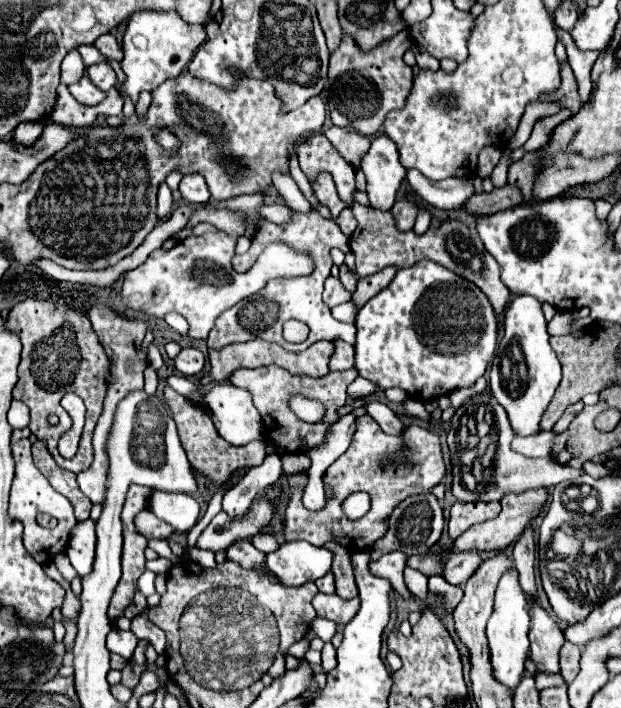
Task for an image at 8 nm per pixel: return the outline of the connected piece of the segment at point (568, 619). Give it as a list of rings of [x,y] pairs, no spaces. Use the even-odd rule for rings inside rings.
[[[550,576],[542,578],[542,585],[556,616],[562,618],[564,624],[574,624],[592,612],[592,606],[586,608],[586,604],[582,606],[577,600],[572,600],[568,594],[564,594],[564,590],[558,584],[554,584]]]

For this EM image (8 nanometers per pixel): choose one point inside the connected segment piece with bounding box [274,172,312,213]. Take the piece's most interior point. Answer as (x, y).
(293, 198)

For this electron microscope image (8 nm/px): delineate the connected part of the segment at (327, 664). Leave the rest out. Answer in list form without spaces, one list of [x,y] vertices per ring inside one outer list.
[[[328,642],[328,644],[324,644],[324,648],[322,648],[322,668],[324,668],[324,672],[330,672],[334,666],[336,666],[336,650],[334,650],[334,646]]]

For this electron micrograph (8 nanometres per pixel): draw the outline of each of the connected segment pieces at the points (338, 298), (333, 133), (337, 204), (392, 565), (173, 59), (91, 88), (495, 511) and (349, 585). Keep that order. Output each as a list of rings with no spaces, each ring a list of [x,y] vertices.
[[[326,278],[326,282],[324,282],[324,302],[328,306],[338,306],[342,302],[348,302],[348,292],[342,288],[338,278]]]
[[[332,126],[330,130],[324,132],[324,136],[334,144],[338,154],[348,164],[352,164],[354,168],[360,166],[364,152],[370,148],[370,140],[366,136],[358,136],[358,132],[350,132],[350,130],[344,130],[344,128]]]
[[[322,172],[318,176],[318,180],[312,184],[312,188],[314,188],[314,194],[320,200],[320,204],[328,206],[328,210],[330,210],[330,214],[334,218],[346,208],[346,202],[338,200],[338,194],[336,194],[336,188],[334,188],[334,180],[332,180],[330,174]]]
[[[390,552],[390,554],[384,554],[380,560],[370,560],[370,572],[374,572],[374,576],[382,576],[390,580],[392,590],[404,600],[410,600],[412,592],[406,588],[402,580],[404,568],[406,568],[406,556],[402,552]]]
[[[152,10],[136,12],[128,20],[128,28],[126,28],[124,40],[122,40],[124,58],[120,62],[120,68],[126,74],[126,80],[116,86],[120,96],[122,98],[130,96],[132,104],[136,104],[138,94],[142,90],[152,92],[166,80],[178,78],[180,72],[192,60],[198,46],[204,42],[204,38],[206,38],[204,26],[186,24],[176,12],[152,12]]]
[[[84,76],[80,82],[70,84],[68,90],[70,90],[70,94],[72,94],[78,102],[88,104],[88,106],[100,104],[100,102],[106,98],[106,94],[104,94],[102,90],[98,90],[98,88],[96,88],[96,86],[86,78],[86,76]]]
[[[456,502],[448,520],[448,534],[456,540],[472,524],[496,518],[500,514],[500,502]]]
[[[327,542],[324,544],[324,548],[334,554],[332,574],[336,578],[336,594],[342,598],[358,596],[358,588],[354,582],[354,570],[352,570],[352,562],[350,562],[350,552],[336,542]]]

